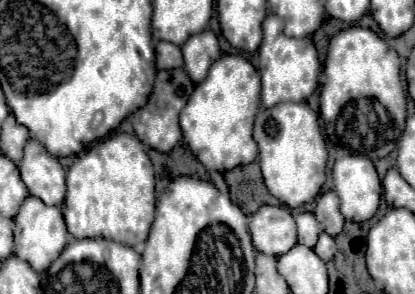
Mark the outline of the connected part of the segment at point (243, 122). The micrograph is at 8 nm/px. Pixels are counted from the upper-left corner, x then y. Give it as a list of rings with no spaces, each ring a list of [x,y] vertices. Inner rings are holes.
[[[224,54],[208,70],[208,76],[196,84],[188,104],[180,112],[180,128],[194,156],[208,168],[226,172],[250,164],[258,146],[252,140],[252,124],[260,102],[260,76],[242,56]]]

